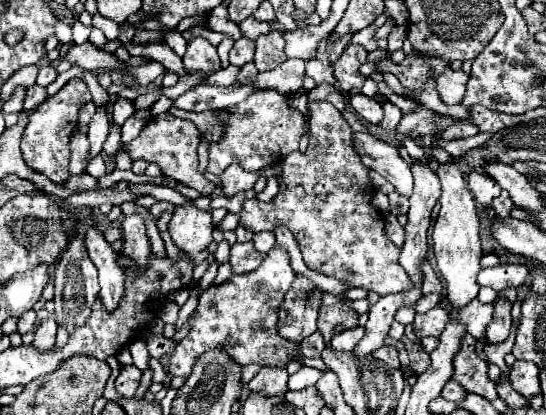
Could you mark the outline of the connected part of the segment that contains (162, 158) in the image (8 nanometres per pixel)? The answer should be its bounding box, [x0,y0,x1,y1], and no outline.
[122,113,214,195]

